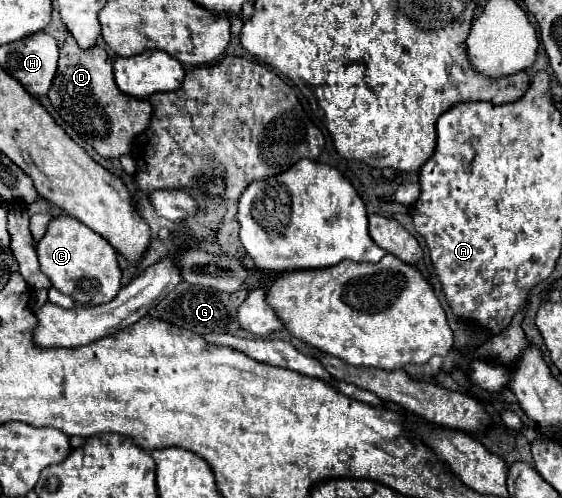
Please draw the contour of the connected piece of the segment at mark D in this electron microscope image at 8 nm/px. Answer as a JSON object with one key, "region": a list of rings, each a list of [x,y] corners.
{"region":[[[67,35],[63,47],[59,49],[59,65],[47,97],[61,119],[107,159],[117,159],[129,153],[131,139],[145,131],[153,113],[147,99],[129,97],[117,89],[113,79],[113,59],[107,49],[95,45],[83,51],[71,35]]]}

